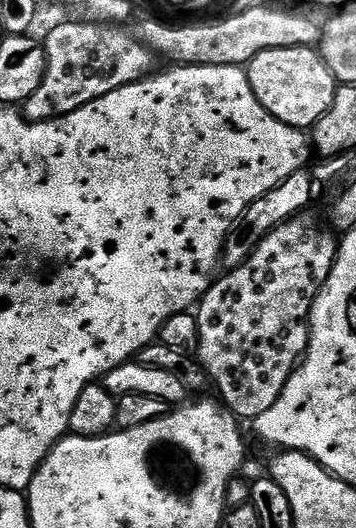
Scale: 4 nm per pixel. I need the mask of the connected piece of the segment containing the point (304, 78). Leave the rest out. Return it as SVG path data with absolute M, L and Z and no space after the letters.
M308 46L292 48L272 48L260 52L248 63L248 73L252 92L256 92L256 100L276 116L284 124L303 132L309 131L332 108L334 94L339 83L328 64L322 59L317 49Z

